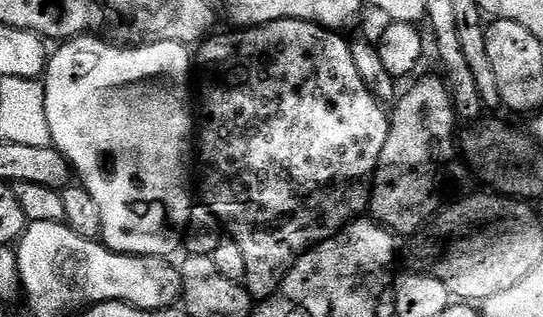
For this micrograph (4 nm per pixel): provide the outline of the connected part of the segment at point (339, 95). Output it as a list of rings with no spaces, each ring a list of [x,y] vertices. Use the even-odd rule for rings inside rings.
[[[281,19],[259,27],[234,29],[231,32],[231,35],[211,35],[196,51],[196,71],[197,74],[198,71],[202,74],[202,115],[200,111],[200,130],[196,135],[196,155],[198,151],[198,163],[202,166],[200,203],[216,213],[225,234],[234,239],[236,245],[240,245],[246,266],[244,286],[251,300],[265,301],[276,294],[278,286],[301,255],[343,231],[347,223],[369,208],[370,196],[374,190],[374,174],[378,172],[380,153],[384,153],[384,141],[388,141],[391,116],[387,108],[370,92],[368,85],[364,85],[364,77],[360,77],[356,61],[352,61],[351,44],[345,43],[339,32],[328,31],[320,25],[299,19]]]

